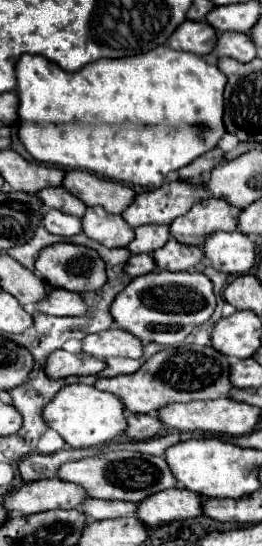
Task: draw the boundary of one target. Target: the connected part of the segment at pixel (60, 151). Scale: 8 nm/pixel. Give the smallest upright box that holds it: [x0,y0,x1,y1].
[16,45,226,185]

